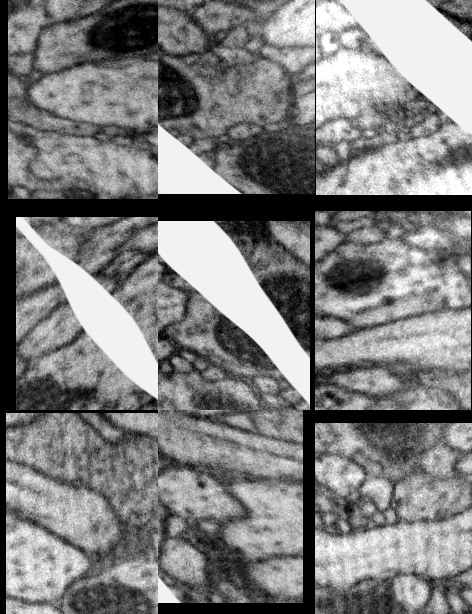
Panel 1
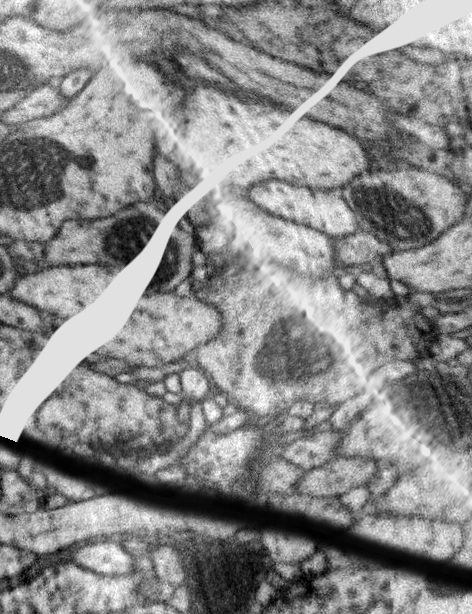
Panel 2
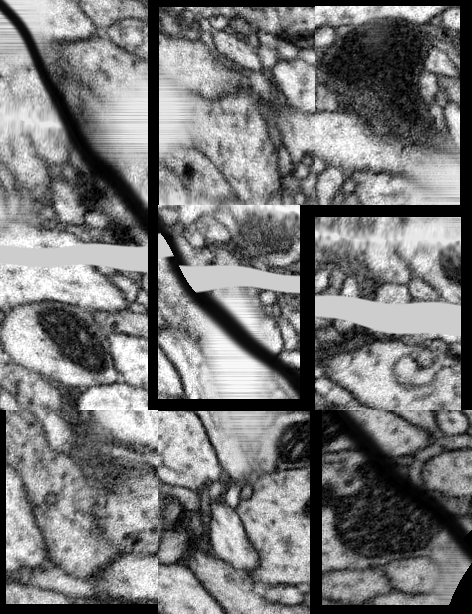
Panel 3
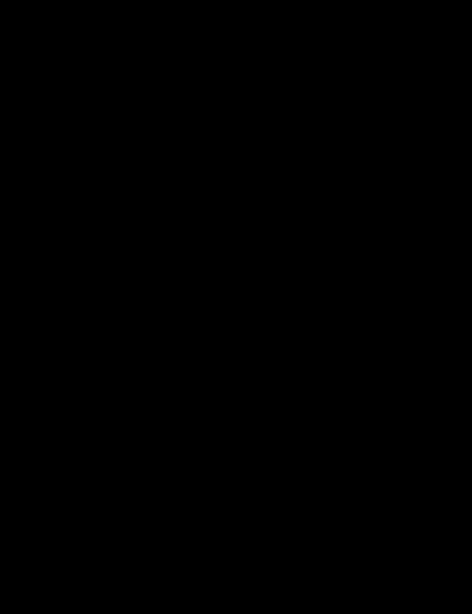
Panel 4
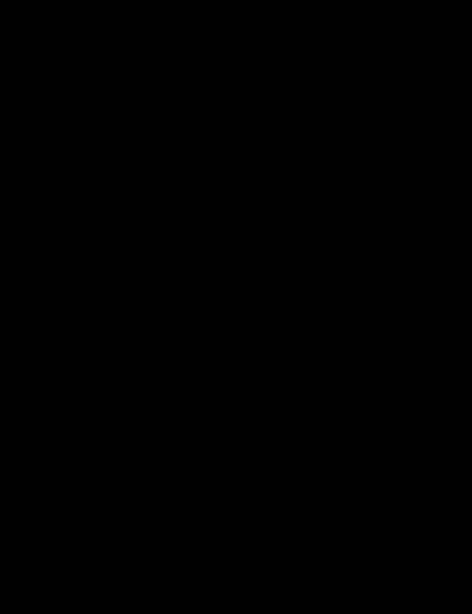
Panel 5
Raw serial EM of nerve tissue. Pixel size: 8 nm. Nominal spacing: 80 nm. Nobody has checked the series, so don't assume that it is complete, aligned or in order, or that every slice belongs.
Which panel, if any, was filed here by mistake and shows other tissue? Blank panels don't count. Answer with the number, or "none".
none

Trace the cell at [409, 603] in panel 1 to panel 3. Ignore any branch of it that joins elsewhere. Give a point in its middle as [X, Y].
[303, 84]

